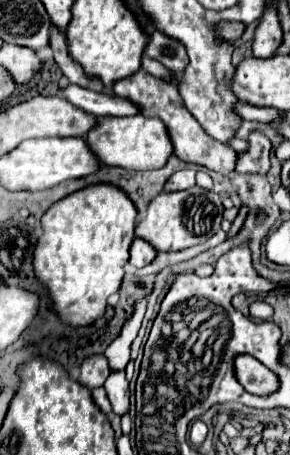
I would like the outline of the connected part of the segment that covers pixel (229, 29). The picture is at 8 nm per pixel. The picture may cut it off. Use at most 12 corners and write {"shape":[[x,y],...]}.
{"shape":[[218,22],[216,36],[234,42],[242,36],[242,22]]}

